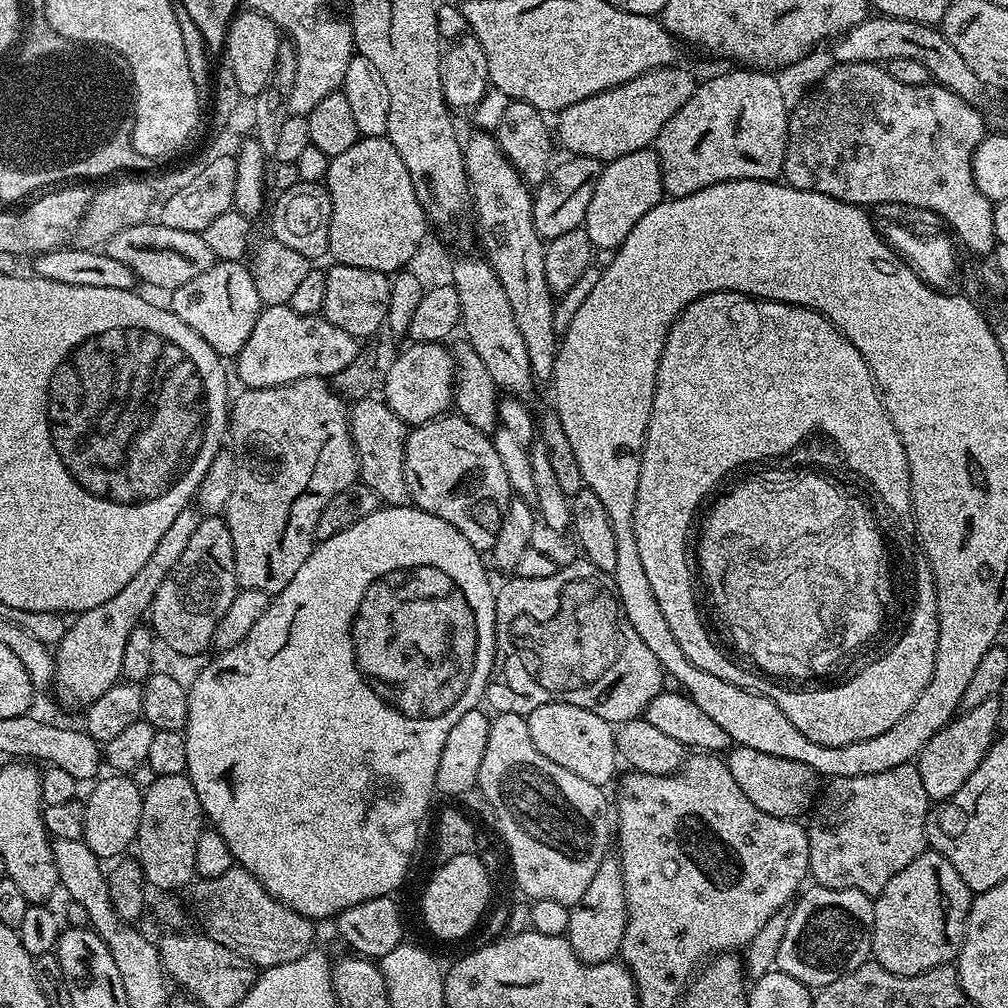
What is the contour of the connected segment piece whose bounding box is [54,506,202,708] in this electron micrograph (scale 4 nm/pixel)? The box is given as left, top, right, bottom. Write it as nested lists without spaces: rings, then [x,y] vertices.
[[[189,506],[174,518],[174,522],[162,534],[158,546],[150,553],[150,558],[142,565],[142,570],[109,598],[102,602],[102,606],[94,606],[90,610],[79,613],[76,620],[64,629],[64,636],[55,645],[55,679],[56,696],[64,704],[76,708],[79,704],[89,706],[96,699],[102,698],[110,686],[114,686],[121,679],[123,670],[122,658],[126,649],[127,639],[141,623],[140,615],[147,613],[152,607],[154,594],[158,594],[158,586],[166,582],[166,574],[178,566],[178,558],[182,558],[182,550],[190,543],[194,530],[198,530],[201,513],[195,507]]]

